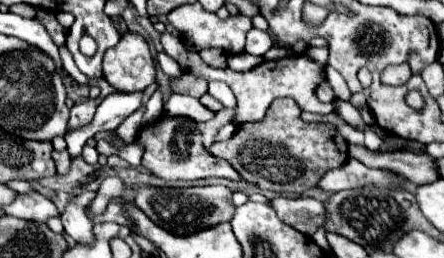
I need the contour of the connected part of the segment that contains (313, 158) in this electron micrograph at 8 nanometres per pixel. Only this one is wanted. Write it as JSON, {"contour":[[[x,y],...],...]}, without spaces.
{"contour":[[[290,97],[276,99],[264,121],[254,125],[242,125],[226,143],[214,143],[208,151],[234,165],[242,179],[260,189],[272,189],[276,193],[302,193],[316,187],[320,177],[346,163],[346,139],[332,123],[306,123],[302,121],[302,109]]]}

